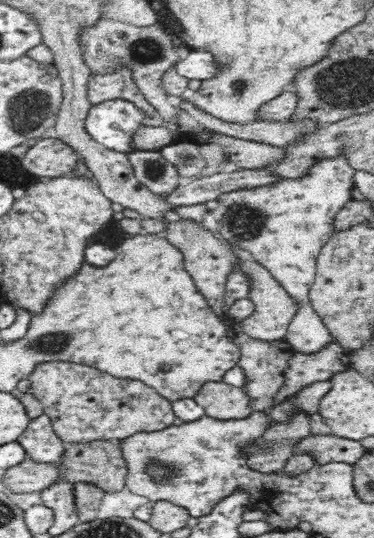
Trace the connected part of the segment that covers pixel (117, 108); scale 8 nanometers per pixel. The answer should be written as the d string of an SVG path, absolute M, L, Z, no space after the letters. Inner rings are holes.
M114 99L94 105L86 118L86 131L93 141L102 146L127 154L133 148L134 136L144 126L146 118L132 102Z

